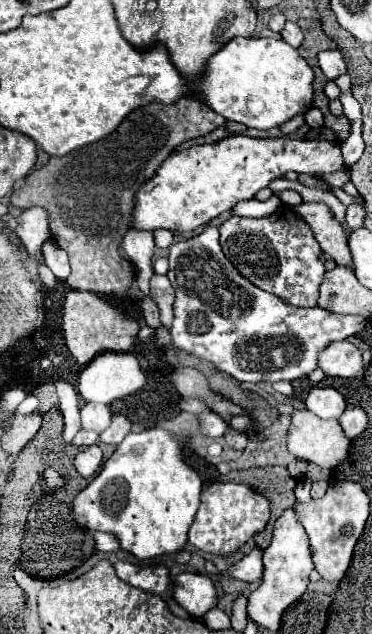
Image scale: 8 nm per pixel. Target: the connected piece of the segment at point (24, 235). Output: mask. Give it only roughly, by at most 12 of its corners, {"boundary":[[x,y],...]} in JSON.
{"boundary":[[24,210],[16,234],[28,254],[40,258],[50,238],[46,212]]}

